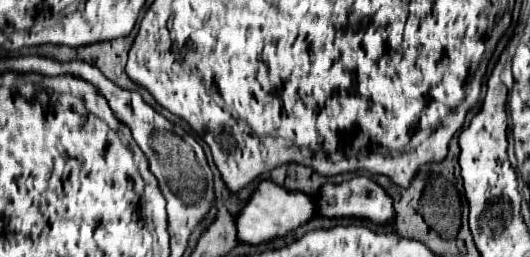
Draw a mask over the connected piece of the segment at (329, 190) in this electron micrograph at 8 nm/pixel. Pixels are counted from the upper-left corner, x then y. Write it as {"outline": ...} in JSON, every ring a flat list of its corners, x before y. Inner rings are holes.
{"outline":[[356,176,342,184,328,182,326,186,322,186,318,194,318,210,320,210,320,216,328,216,328,218,354,216,354,218,368,218,370,222,376,222,376,224,388,224,396,220,394,200,388,196,388,192,382,186,378,186,374,180,364,176]]}

